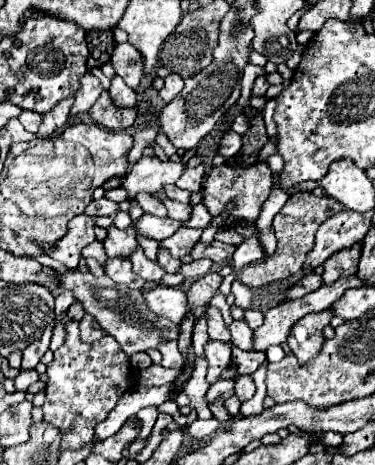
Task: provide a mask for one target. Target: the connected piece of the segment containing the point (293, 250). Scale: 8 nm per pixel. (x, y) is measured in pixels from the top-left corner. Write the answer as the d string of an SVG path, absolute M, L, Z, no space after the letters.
M309 192L289 196L283 210L273 218L273 228L275 228L275 238L277 238L275 254L263 258L263 262L255 262L255 264L245 266L243 272L239 274L239 280L243 276L245 286L259 288L259 286L265 286L269 282L283 280L283 278L289 278L289 276L297 274L301 270L303 260L307 258L309 250L313 248L313 240L315 240L315 232L317 232L319 224L323 224L323 220L339 214L341 210L345 210L343 204L339 204L337 200L331 200L329 196L317 198L317 196L309 194Z

